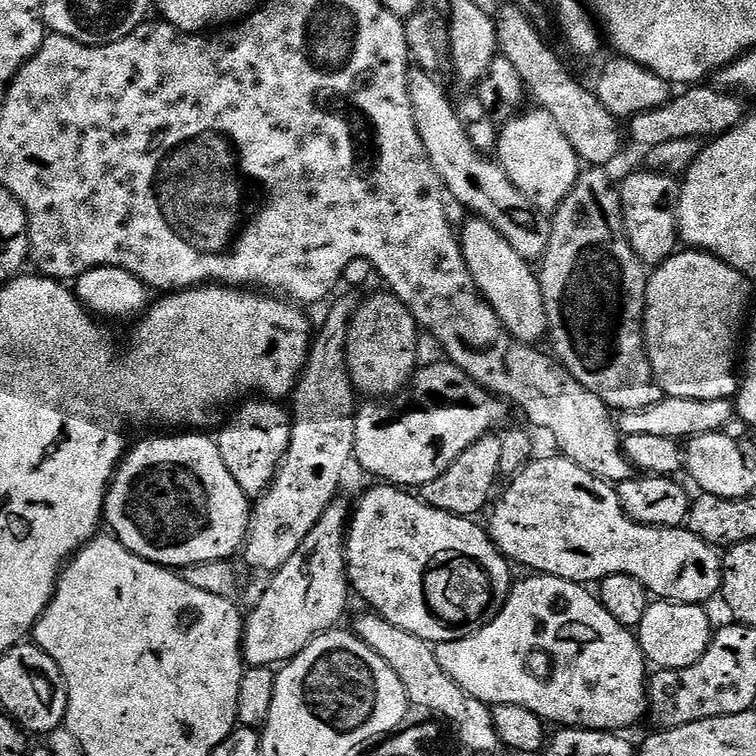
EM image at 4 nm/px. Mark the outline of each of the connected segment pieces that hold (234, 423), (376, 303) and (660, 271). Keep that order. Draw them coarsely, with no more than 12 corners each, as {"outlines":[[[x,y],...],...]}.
{"outlines":[[[248,398],[214,439],[234,482],[259,498],[290,446],[283,403]],[[391,290],[348,324],[357,393],[391,398],[417,367],[418,325]],[[677,251],[649,275],[664,396],[732,400],[750,281]]]}

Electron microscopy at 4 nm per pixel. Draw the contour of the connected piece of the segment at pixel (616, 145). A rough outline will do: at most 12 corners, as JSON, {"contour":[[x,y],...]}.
{"contour":[[518,6],[495,24],[500,54],[576,156],[607,167],[619,120],[577,82]]}

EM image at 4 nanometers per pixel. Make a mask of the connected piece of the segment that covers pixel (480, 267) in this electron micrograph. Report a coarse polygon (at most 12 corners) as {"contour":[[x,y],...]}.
{"contour":[[468,218],[464,260],[505,330],[549,330],[537,269],[494,226]]}

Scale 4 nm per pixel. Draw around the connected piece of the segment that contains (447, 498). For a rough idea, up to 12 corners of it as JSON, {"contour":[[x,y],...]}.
{"contour":[[482,436],[434,482],[425,504],[479,517],[493,499],[502,442]]}

